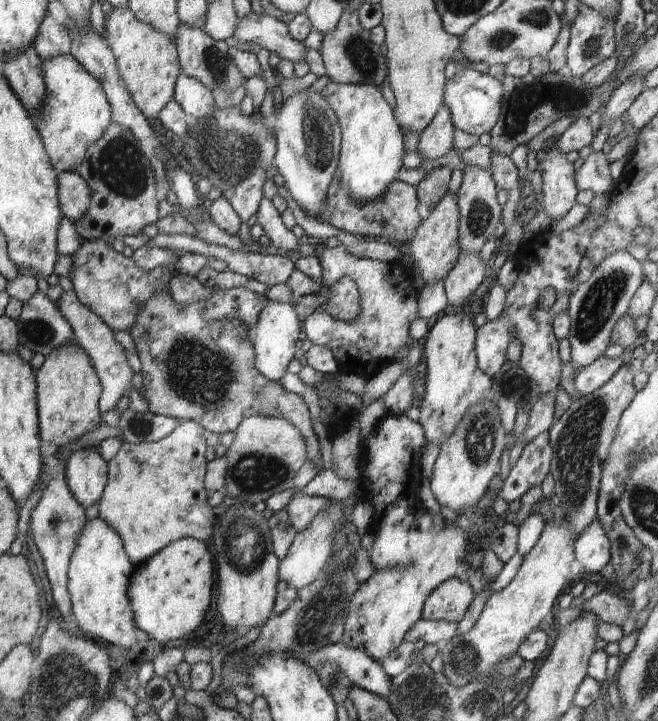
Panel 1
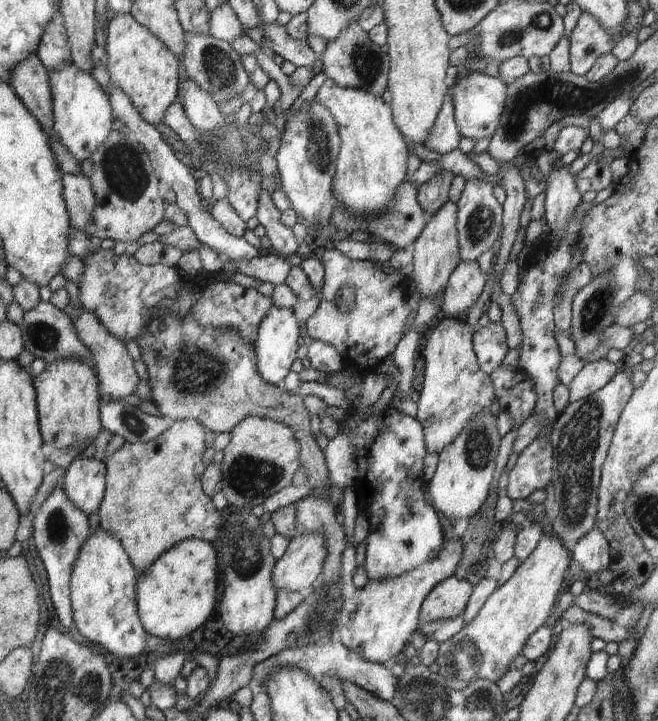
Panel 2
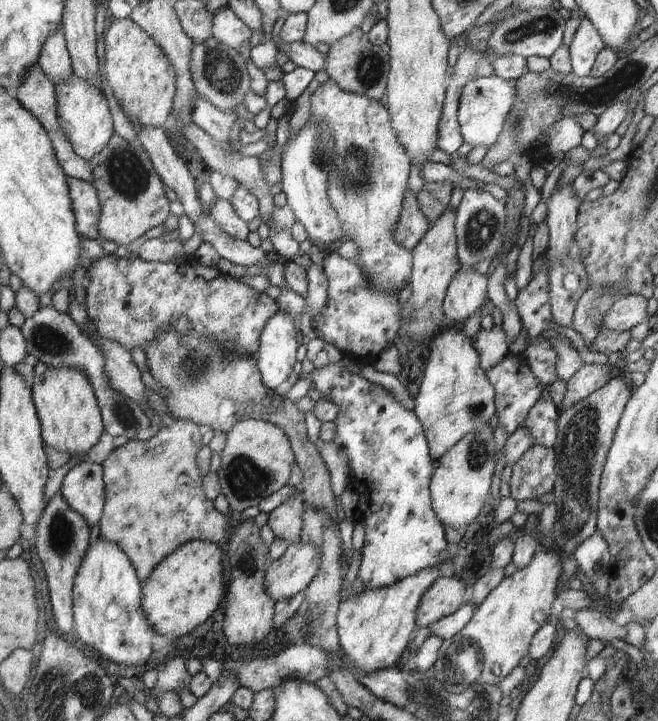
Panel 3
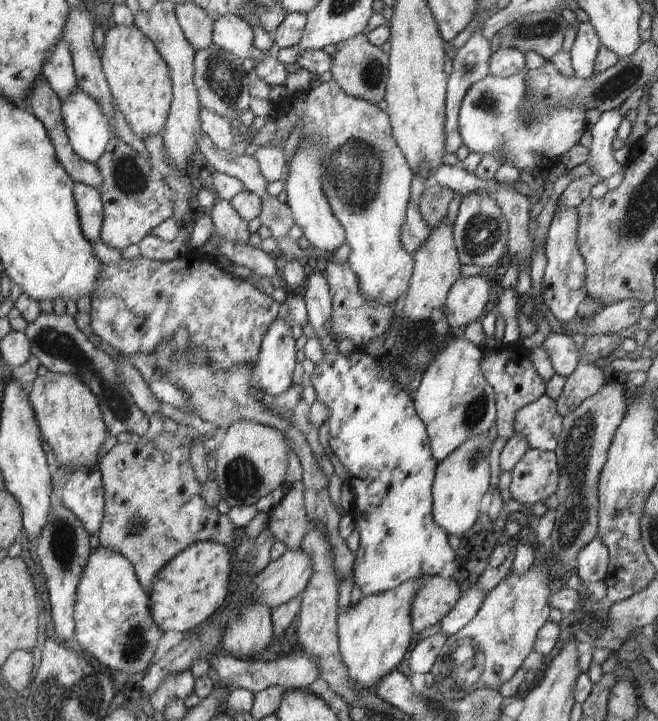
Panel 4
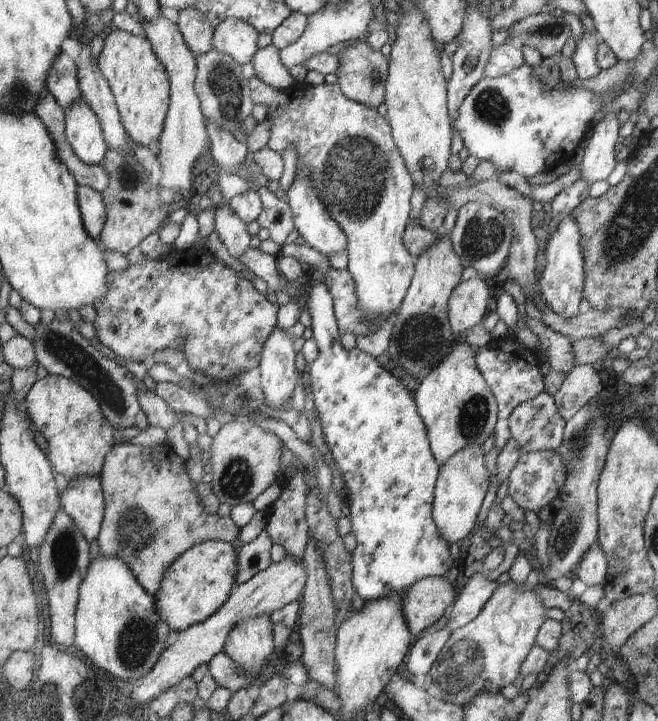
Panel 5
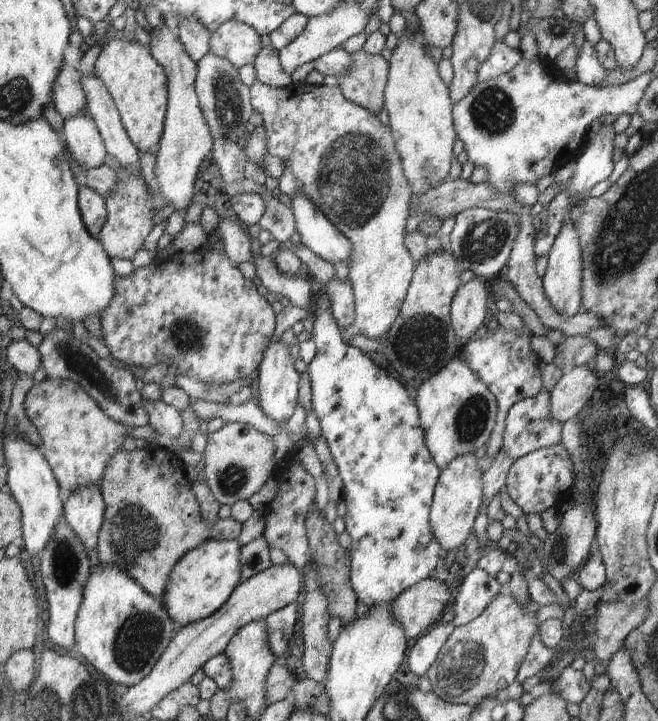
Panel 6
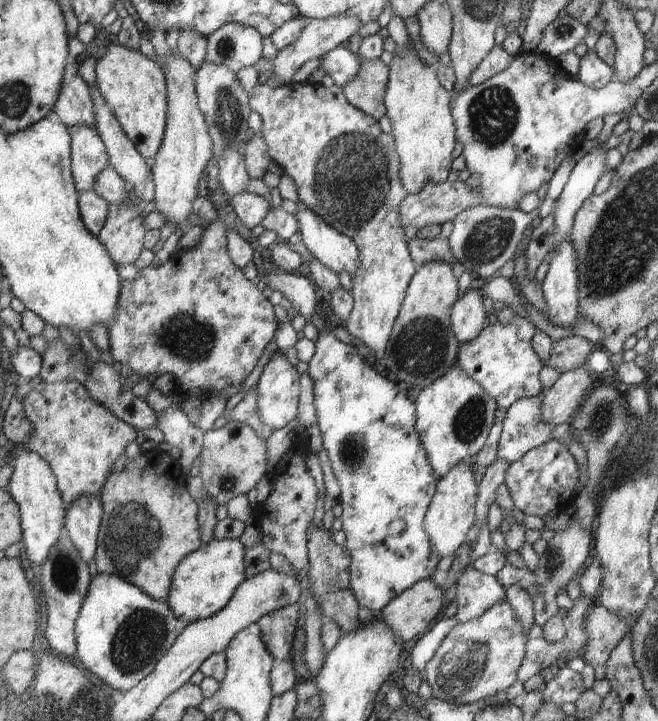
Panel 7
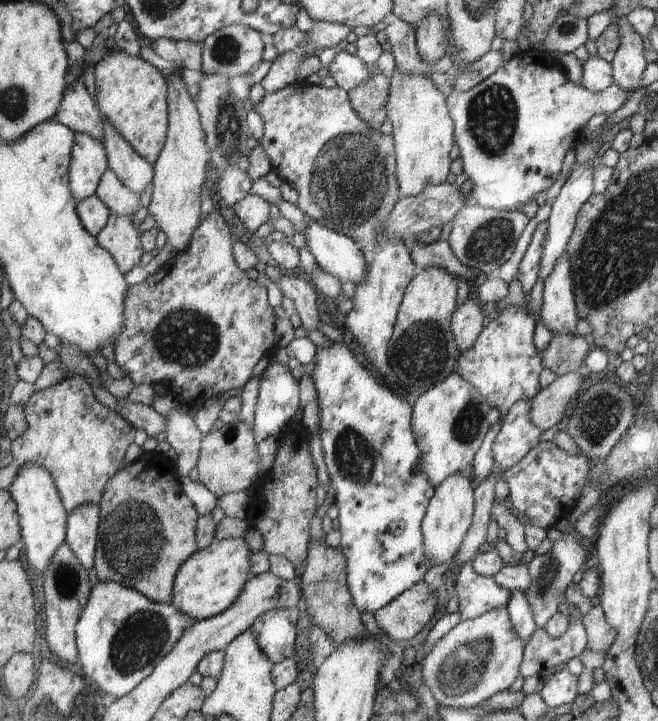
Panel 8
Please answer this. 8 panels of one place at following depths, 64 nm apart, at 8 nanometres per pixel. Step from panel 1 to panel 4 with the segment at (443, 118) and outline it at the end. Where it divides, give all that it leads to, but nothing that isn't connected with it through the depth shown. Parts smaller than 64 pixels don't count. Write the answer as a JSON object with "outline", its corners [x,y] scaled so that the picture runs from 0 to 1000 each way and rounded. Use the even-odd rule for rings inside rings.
{"outline":[[[728,35],[720,47],[714,50],[714,54],[705,64],[696,68],[688,82],[688,97],[684,107],[679,111],[679,128],[678,128],[678,158],[675,158],[675,200],[678,200],[678,211],[690,212],[704,201],[702,190],[698,184],[696,162],[698,150],[702,144],[711,122],[726,114],[729,110],[739,108],[745,104],[743,86],[748,78],[748,69],[745,68],[746,57],[736,53],[733,47],[733,35]]]}

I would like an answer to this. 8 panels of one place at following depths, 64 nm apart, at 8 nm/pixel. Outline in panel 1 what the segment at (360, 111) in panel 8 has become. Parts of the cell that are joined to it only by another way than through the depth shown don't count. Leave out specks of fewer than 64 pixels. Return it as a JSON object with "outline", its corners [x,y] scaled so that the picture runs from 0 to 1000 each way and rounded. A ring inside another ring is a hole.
{"outline":[[[543,14],[517,22],[508,44],[492,47],[486,75],[497,104],[514,117],[571,117],[581,121],[588,104],[588,80],[581,76],[579,65],[564,57],[564,43],[549,36]]]}

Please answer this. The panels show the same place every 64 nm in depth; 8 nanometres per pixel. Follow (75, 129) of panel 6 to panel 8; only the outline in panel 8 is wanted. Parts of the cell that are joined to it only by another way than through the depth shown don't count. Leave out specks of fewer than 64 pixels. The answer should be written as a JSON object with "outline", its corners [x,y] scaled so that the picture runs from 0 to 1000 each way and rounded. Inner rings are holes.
{"outline":[[[116,183],[112,186],[108,219],[109,222],[103,234],[106,266],[109,266],[109,275],[119,282],[122,277],[128,277],[128,275],[144,269],[152,245],[161,239],[166,230],[157,197],[149,197],[143,191],[137,191],[131,183]]]}

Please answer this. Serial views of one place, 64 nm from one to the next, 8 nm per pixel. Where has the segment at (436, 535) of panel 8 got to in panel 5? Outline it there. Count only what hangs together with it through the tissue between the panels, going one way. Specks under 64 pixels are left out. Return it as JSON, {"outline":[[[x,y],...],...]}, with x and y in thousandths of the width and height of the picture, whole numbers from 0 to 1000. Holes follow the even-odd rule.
{"outline":[[[711,619],[696,624],[667,652],[666,666],[658,682],[657,721],[678,749],[678,755],[699,753],[725,725],[726,710],[743,674],[743,655],[736,641],[736,626],[731,619]]]}

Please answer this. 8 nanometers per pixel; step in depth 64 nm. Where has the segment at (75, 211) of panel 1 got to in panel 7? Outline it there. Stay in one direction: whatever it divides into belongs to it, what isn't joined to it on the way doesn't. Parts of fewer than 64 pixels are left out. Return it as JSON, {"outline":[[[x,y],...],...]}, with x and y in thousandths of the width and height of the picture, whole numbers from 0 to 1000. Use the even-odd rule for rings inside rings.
{"outline":[[[131,264],[117,269],[117,284],[128,313],[147,329],[163,304],[164,282],[143,264]]]}

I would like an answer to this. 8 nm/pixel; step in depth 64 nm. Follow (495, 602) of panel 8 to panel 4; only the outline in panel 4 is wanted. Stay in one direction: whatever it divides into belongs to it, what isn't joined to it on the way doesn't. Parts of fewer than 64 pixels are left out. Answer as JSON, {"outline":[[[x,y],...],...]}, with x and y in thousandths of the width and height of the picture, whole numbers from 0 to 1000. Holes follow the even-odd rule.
{"outline":[[[717,810],[696,832],[696,838],[669,860],[669,877],[678,879],[679,883],[699,877],[726,852],[739,825],[726,813]]]}

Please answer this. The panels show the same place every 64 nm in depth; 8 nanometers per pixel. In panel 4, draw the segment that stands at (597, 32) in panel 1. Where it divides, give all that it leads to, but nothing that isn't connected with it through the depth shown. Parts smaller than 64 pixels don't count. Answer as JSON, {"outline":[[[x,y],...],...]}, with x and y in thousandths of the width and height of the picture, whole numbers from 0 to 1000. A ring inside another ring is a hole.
{"outline":[[[881,32],[866,71],[872,103],[878,108],[894,108],[903,101],[906,76],[912,64],[915,64],[912,53],[900,33]]]}

